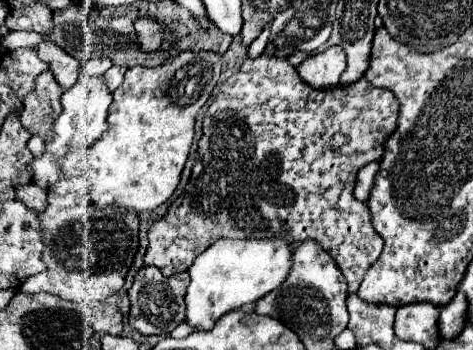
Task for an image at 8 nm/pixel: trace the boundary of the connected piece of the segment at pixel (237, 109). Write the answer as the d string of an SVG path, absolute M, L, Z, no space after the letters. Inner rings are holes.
M259 55L257 59L245 59L245 63L239 67L239 71L235 71L221 87L219 93L215 97L215 101L209 105L205 117L203 117L203 137L199 141L199 149L197 149L197 157L195 157L195 165L191 171L191 179L185 185L183 193L179 195L179 199L175 199L169 205L167 215L153 223L153 227L149 229L149 247L147 253L143 257L145 265L155 265L161 269L161 273L165 277L171 277L175 273L183 273L191 267L191 263L195 261L195 257L209 245L213 245L217 239L285 239L287 243L295 245L307 239L315 239L335 261L335 265L341 269L345 281L347 281L347 293L355 293L361 285L361 279L365 275L365 271L379 259L381 251L383 251L383 239L377 235L377 231L373 229L371 223L371 213L367 203L361 203L353 197L353 187L355 187L355 177L357 171L371 163L381 159L383 155L383 143L387 141L387 137L395 131L397 127L397 111L399 111L399 103L395 99L395 95L387 89L379 89L373 87L371 83L367 83L367 79L359 79L353 85L339 85L335 89L311 89L307 83L301 81L299 73L295 67L289 65L287 59L279 59L279 57L265 57Z

